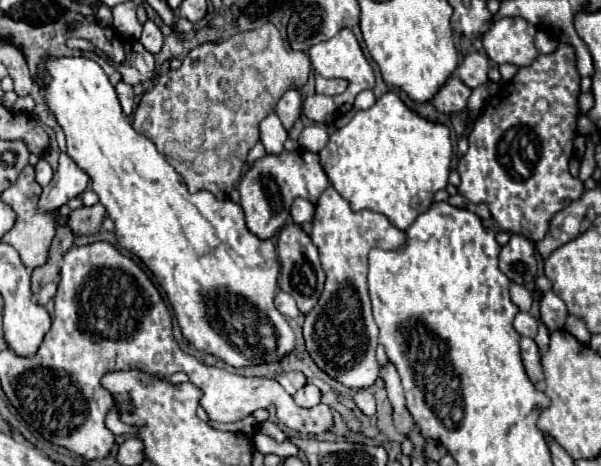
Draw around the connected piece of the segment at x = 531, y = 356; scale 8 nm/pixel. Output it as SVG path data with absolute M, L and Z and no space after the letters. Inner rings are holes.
M521 337L521 359L525 365L525 371L533 383L543 379L543 367L541 367L541 355L531 337Z

